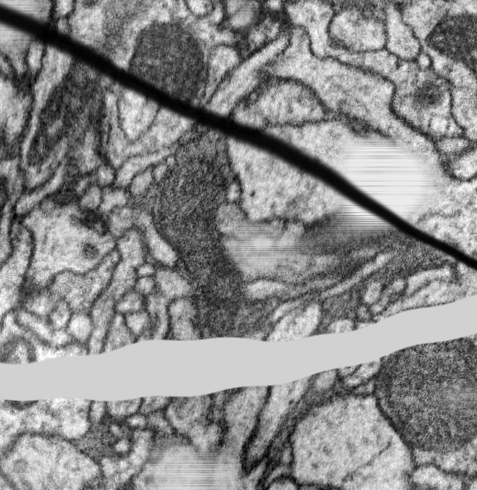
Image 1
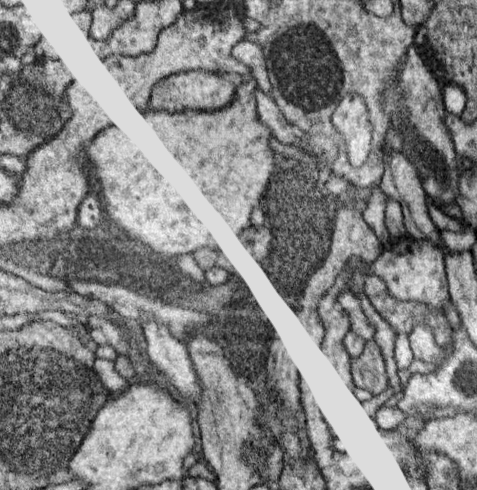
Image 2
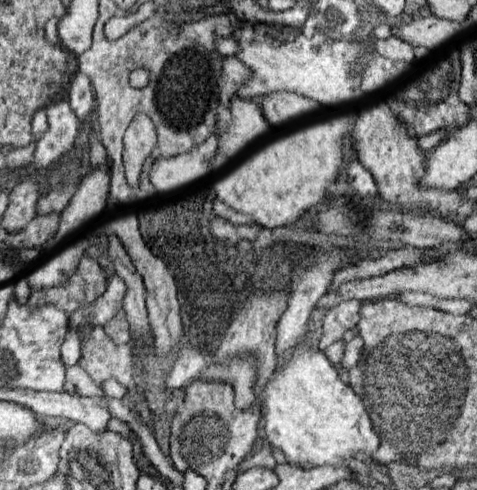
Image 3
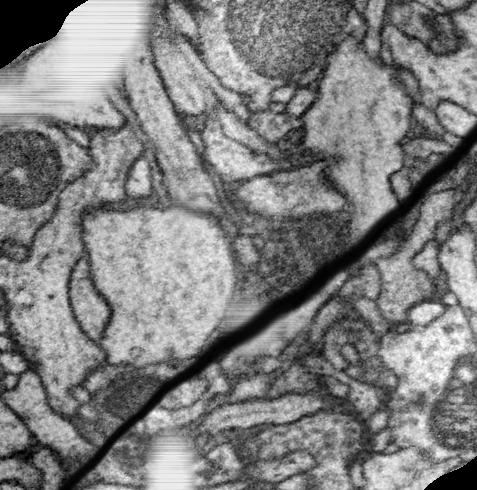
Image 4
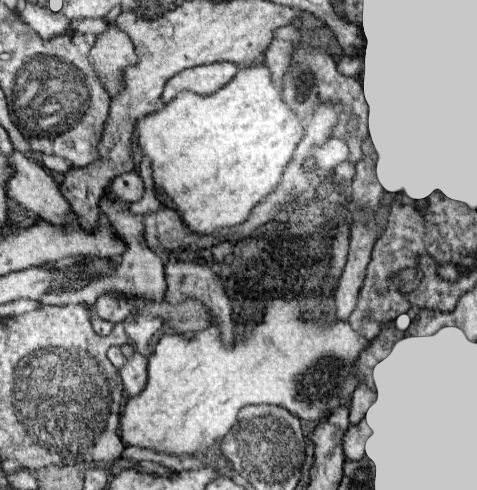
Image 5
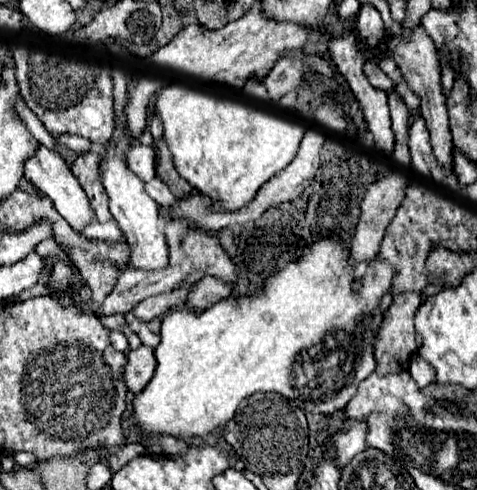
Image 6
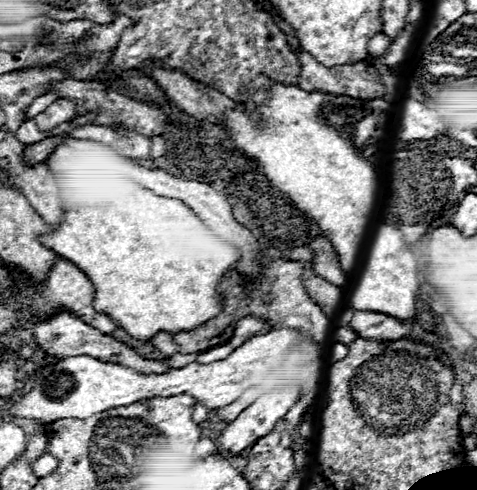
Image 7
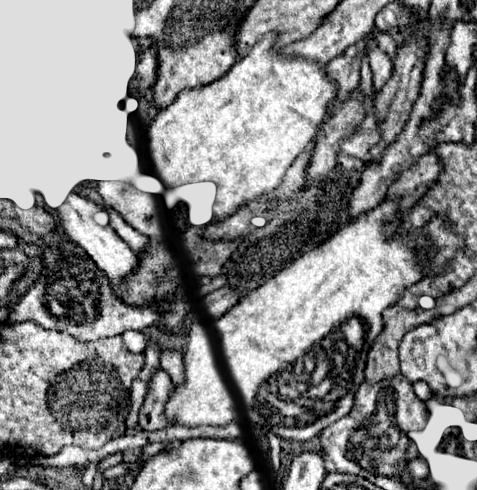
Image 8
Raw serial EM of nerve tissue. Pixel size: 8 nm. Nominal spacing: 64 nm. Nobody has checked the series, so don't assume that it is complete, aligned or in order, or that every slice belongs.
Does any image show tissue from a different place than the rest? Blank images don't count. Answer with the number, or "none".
none

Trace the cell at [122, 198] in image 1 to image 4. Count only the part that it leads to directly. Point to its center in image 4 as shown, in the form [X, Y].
[245, 386]

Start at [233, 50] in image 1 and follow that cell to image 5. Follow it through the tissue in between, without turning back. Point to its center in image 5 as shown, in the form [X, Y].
[277, 54]

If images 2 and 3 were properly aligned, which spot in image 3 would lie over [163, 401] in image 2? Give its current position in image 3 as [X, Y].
[299, 383]

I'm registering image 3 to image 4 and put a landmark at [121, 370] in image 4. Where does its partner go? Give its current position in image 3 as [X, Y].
[217, 95]

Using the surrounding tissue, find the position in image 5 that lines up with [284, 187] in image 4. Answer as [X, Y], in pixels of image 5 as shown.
[192, 310]

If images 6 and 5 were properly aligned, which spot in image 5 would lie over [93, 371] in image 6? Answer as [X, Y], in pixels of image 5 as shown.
[89, 382]

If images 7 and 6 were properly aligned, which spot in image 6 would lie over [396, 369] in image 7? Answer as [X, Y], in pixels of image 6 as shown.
[94, 396]

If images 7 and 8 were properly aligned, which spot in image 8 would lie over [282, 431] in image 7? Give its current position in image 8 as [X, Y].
[64, 245]

